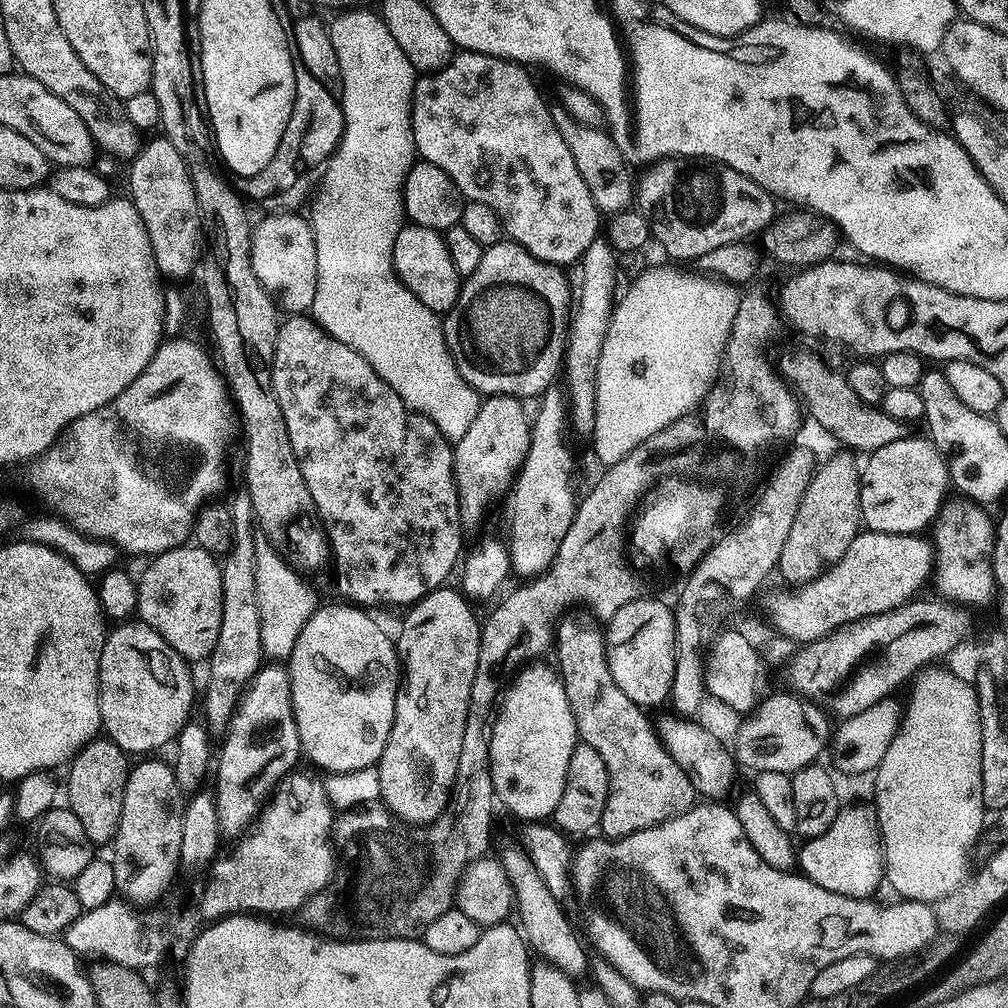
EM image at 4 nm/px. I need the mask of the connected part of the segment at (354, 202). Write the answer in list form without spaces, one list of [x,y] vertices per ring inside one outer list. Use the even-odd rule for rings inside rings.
[[[384,54],[382,56],[370,56],[370,58],[360,58],[358,86],[342,86],[342,90],[338,93],[338,99],[344,109],[344,136],[336,145],[336,151],[332,153],[323,169],[323,172],[325,171],[324,177],[320,180],[320,189],[316,192],[316,201],[312,204],[312,216],[310,215],[312,233],[316,235],[316,257],[318,258],[318,282],[316,283],[316,293],[310,309],[310,316],[335,340],[350,346],[358,354],[362,354],[362,358],[366,358],[366,362],[370,362],[370,366],[374,366],[376,373],[392,387],[394,394],[398,394],[398,398],[402,398],[402,402],[408,409],[430,417],[442,430],[445,438],[455,442],[462,438],[462,434],[466,434],[466,430],[470,430],[470,422],[474,422],[474,414],[478,414],[480,409],[481,393],[477,392],[475,388],[471,388],[466,382],[466,378],[462,378],[462,374],[448,349],[441,317],[434,310],[430,310],[430,306],[422,306],[422,302],[418,302],[418,298],[414,298],[414,294],[410,294],[410,290],[406,290],[406,286],[396,277],[396,271],[392,268],[394,238],[398,238],[398,230],[406,220],[404,195],[402,193],[404,175],[412,167],[414,157],[417,155],[414,134],[412,133],[412,92],[416,89],[417,79],[416,67],[412,65],[410,58],[406,58],[406,54],[401,54],[401,56],[384,56]]]

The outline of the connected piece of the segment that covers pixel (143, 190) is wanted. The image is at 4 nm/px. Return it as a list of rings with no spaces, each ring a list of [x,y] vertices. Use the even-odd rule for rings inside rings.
[[[165,136],[148,139],[141,145],[130,165],[130,193],[135,208],[150,236],[156,266],[163,277],[182,278],[196,266],[198,240],[202,225],[194,198],[188,166]]]

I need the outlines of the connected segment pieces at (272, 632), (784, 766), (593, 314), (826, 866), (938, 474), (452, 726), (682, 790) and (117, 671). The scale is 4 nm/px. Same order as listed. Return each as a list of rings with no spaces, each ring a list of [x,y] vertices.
[[[255,527],[253,529],[255,548],[255,589],[258,593],[259,622],[262,630],[263,653],[274,660],[284,660],[291,655],[294,642],[297,641],[298,634],[302,632],[302,627],[309,621],[316,609],[316,602],[307,586],[300,580],[301,575],[273,546],[269,536],[264,529]]]
[[[784,690],[778,697],[766,696],[756,706],[754,713],[736,732],[734,756],[746,767],[756,772],[778,770],[793,774],[817,759],[826,744],[820,741],[808,712],[804,709],[801,697],[795,691]]]
[[[598,234],[594,242],[587,247],[581,256],[578,266],[578,269],[580,268],[578,290],[585,306],[578,318],[571,321],[566,334],[565,375],[595,378],[601,343],[604,341],[605,330],[608,328],[608,318],[614,302],[612,294],[614,292],[614,280],[618,272],[616,259],[618,259],[617,253],[610,245],[607,235],[604,234]]]
[[[856,804],[853,808],[841,807],[836,817],[830,822],[829,828],[822,834],[818,834],[816,837],[810,837],[805,839],[798,848],[798,868],[803,875],[807,876],[808,879],[813,880],[818,886],[822,886],[826,890],[830,890],[834,894],[842,894],[843,896],[849,896],[855,900],[867,900],[875,897],[876,891],[879,890],[880,884],[882,888],[882,881],[885,879],[884,874],[884,845],[880,842],[880,824],[876,821],[876,809],[875,807],[869,806],[868,808],[864,804]]]
[[[909,434],[905,440],[890,442],[890,446],[882,446],[878,450],[867,453],[862,471],[859,473],[860,498],[859,519],[869,532],[885,532],[886,534],[902,534],[910,536],[923,533],[924,527],[931,525],[940,515],[941,508],[946,503],[950,492],[948,466],[939,448],[931,439],[915,440],[915,435]]]
[[[448,587],[427,592],[407,609],[400,640],[398,636],[402,683],[396,693],[394,722],[378,761],[384,795],[397,812],[412,820],[428,820],[441,805],[448,805],[460,769],[470,686],[478,670],[481,621],[463,591]]]
[[[563,620],[554,628],[555,663],[559,668],[560,681],[566,686],[571,685],[573,676],[580,683],[576,688],[577,693],[574,688],[568,694],[570,708],[576,719],[576,731],[583,743],[594,746],[594,750],[602,754],[602,762],[606,762],[610,778],[608,801],[602,810],[599,835],[609,836],[607,839],[615,842],[640,830],[665,824],[674,816],[681,816],[687,808],[697,803],[696,787],[690,782],[688,773],[660,741],[659,731],[653,721],[652,724],[648,721],[649,713],[630,702],[630,698],[626,698],[626,693],[618,687],[618,682],[609,679],[606,686],[612,697],[608,704],[616,712],[604,712],[600,716],[596,708],[602,707],[604,700],[600,696],[592,697],[591,692],[602,691],[604,684],[600,680],[584,684],[588,680],[587,672],[595,664],[600,670],[607,669],[608,645],[605,633],[580,620]]]
[[[124,622],[116,628],[107,633],[104,638],[104,645],[102,646],[102,658],[100,659],[100,722],[103,731],[106,733],[107,739],[111,740],[121,751],[125,754],[132,754],[132,752],[144,752],[140,754],[152,754],[155,748],[164,748],[173,743],[176,737],[180,735],[185,724],[189,723],[192,712],[192,672],[189,661],[183,660],[177,652],[172,649],[162,638],[162,634],[158,634],[148,624],[143,622]]]

